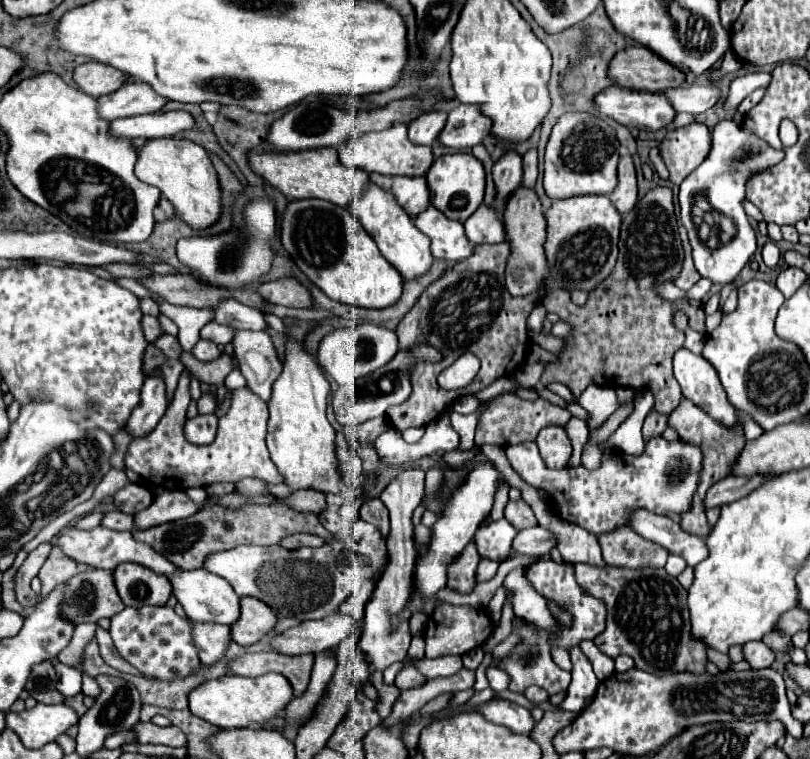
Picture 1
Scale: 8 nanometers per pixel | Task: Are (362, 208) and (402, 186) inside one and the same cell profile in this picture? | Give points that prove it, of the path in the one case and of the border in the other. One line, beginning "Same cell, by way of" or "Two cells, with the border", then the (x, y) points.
Two cells, with the border (375, 181), (378, 187), (391, 193), (398, 202), (398, 205), (415, 220)

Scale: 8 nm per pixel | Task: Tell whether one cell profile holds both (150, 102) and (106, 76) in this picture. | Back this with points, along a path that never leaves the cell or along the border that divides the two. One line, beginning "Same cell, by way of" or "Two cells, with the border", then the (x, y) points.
Two cells, with the border (96, 99), (102, 95), (114, 93), (124, 83), (127, 83), (128, 79)

